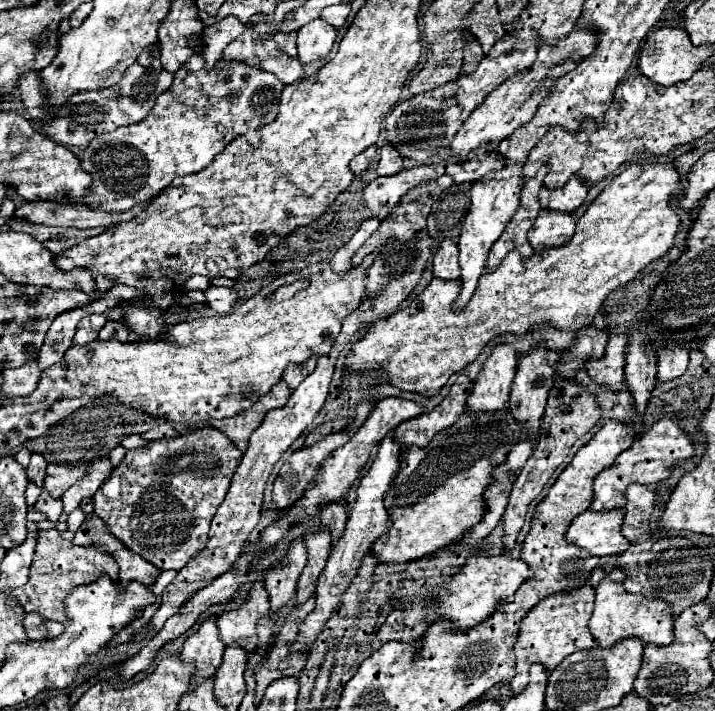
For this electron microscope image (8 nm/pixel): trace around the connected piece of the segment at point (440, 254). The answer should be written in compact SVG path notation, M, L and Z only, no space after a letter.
M443 241L439 251L433 257L433 277L443 281L457 281L459 279L459 265L457 265L457 243Z

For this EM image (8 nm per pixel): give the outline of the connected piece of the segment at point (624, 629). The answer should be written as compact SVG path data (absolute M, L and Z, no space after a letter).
M615 569L611 571L605 581L597 587L595 593L595 609L589 619L589 629L593 637L599 641L599 647L611 647L621 639L627 637L639 637L645 643L657 643L657 645L669 645L673 639L673 613L671 605L663 599L647 599L643 595L631 595L623 587L625 571Z

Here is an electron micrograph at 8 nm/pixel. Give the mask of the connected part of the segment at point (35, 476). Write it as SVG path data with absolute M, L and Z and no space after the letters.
M33 453L33 455L31 455L31 463L29 463L29 467L27 467L27 477L29 477L29 481L35 483L37 487L43 487L45 469L47 469L45 457L39 455L39 453Z

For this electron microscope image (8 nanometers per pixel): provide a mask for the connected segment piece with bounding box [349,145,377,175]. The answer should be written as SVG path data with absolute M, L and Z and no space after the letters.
M371 145L371 147L367 147L361 155L357 155L353 161L351 161L351 171L355 173L355 175L359 175L359 173L363 173L369 165L371 165L371 161L373 161L373 157L375 157L375 153L377 153L377 147L375 145Z

